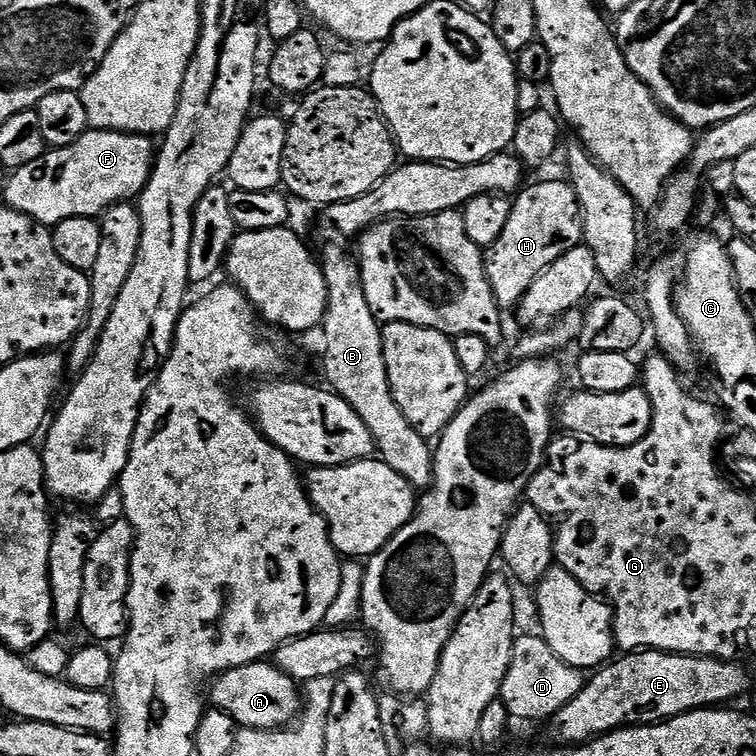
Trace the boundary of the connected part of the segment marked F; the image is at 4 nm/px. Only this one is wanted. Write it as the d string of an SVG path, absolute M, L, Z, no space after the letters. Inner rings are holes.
M89 130L70 146L53 148L38 162L15 169L4 188L3 203L49 226L75 216L96 218L116 204L135 201L150 178L153 163L153 137Z

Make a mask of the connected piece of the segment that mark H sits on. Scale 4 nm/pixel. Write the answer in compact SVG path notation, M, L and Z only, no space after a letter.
M567 179L530 184L512 200L506 230L484 252L484 273L497 304L504 310L515 309L538 276L584 239L578 198Z

